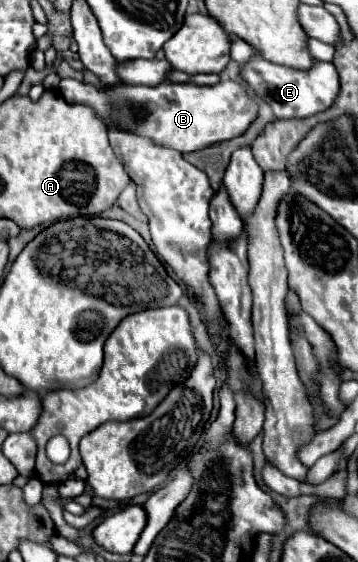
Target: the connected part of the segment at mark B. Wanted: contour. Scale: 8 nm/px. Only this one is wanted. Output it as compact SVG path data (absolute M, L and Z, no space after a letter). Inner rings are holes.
M61 80L59 94L71 104L93 108L107 128L145 136L157 146L173 148L181 154L241 136L257 116L257 104L235 82L219 82L215 86L197 86L193 82L163 82L157 86L93 86L79 80Z

